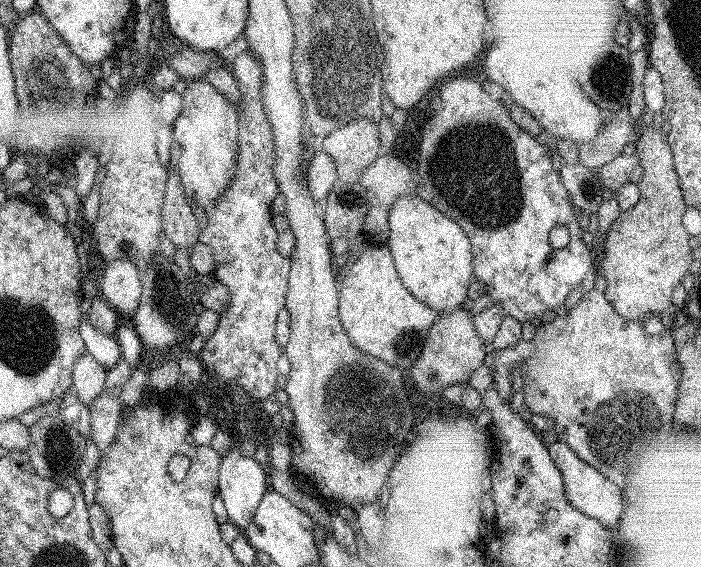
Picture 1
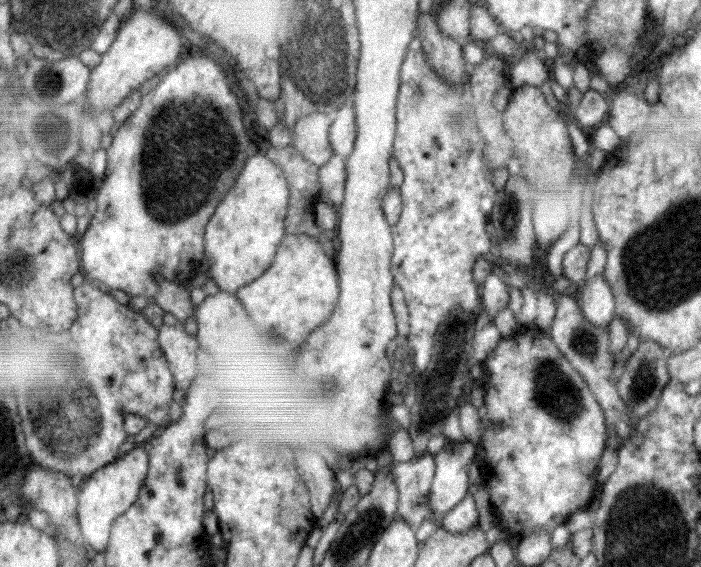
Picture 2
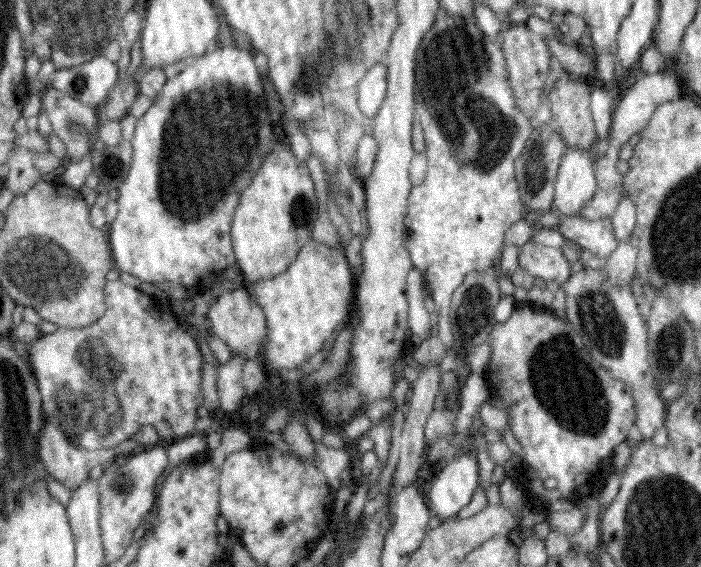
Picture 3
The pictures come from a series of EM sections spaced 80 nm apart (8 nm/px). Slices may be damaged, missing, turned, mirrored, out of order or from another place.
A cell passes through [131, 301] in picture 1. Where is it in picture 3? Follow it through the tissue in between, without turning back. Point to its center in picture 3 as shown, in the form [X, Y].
[576, 182]

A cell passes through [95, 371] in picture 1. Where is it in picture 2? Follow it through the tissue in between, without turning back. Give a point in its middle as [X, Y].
[596, 296]

